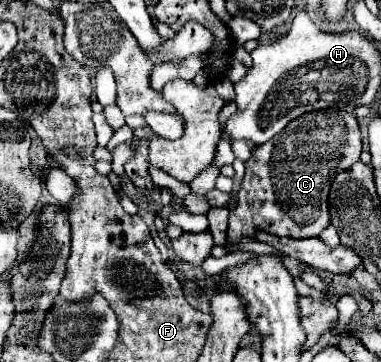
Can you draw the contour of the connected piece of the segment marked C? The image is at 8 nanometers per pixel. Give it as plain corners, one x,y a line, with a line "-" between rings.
318,110
308,112
296,120
292,120
280,134
276,134
270,142
260,144
252,158
246,162
246,176
242,182
242,190
238,194
238,206
230,212
228,238
226,238
226,254
228,246
238,242
240,238
256,238
258,230
264,230
274,236
288,238
316,238
330,224
330,208
328,208
328,192
334,178
360,160
362,142
360,142
360,126
354,114
346,110

